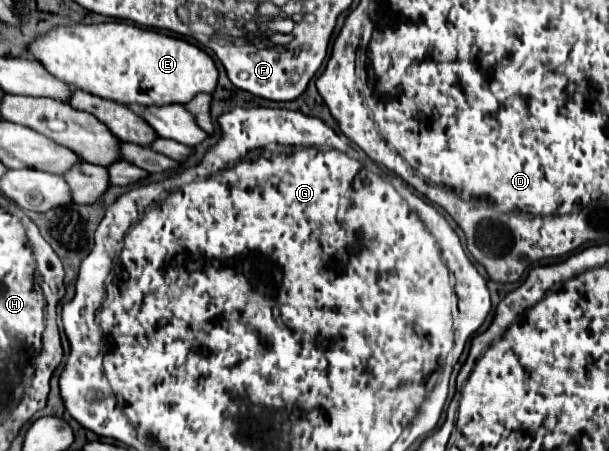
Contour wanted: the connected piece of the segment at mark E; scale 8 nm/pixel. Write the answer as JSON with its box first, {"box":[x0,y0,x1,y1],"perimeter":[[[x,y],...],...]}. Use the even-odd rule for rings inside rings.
{"box":[29,22,219,106],"perimeter":[[[125,22],[53,28],[29,48],[31,58],[39,60],[59,80],[125,106],[187,104],[199,92],[213,92],[219,78],[213,58],[199,46]]]}

